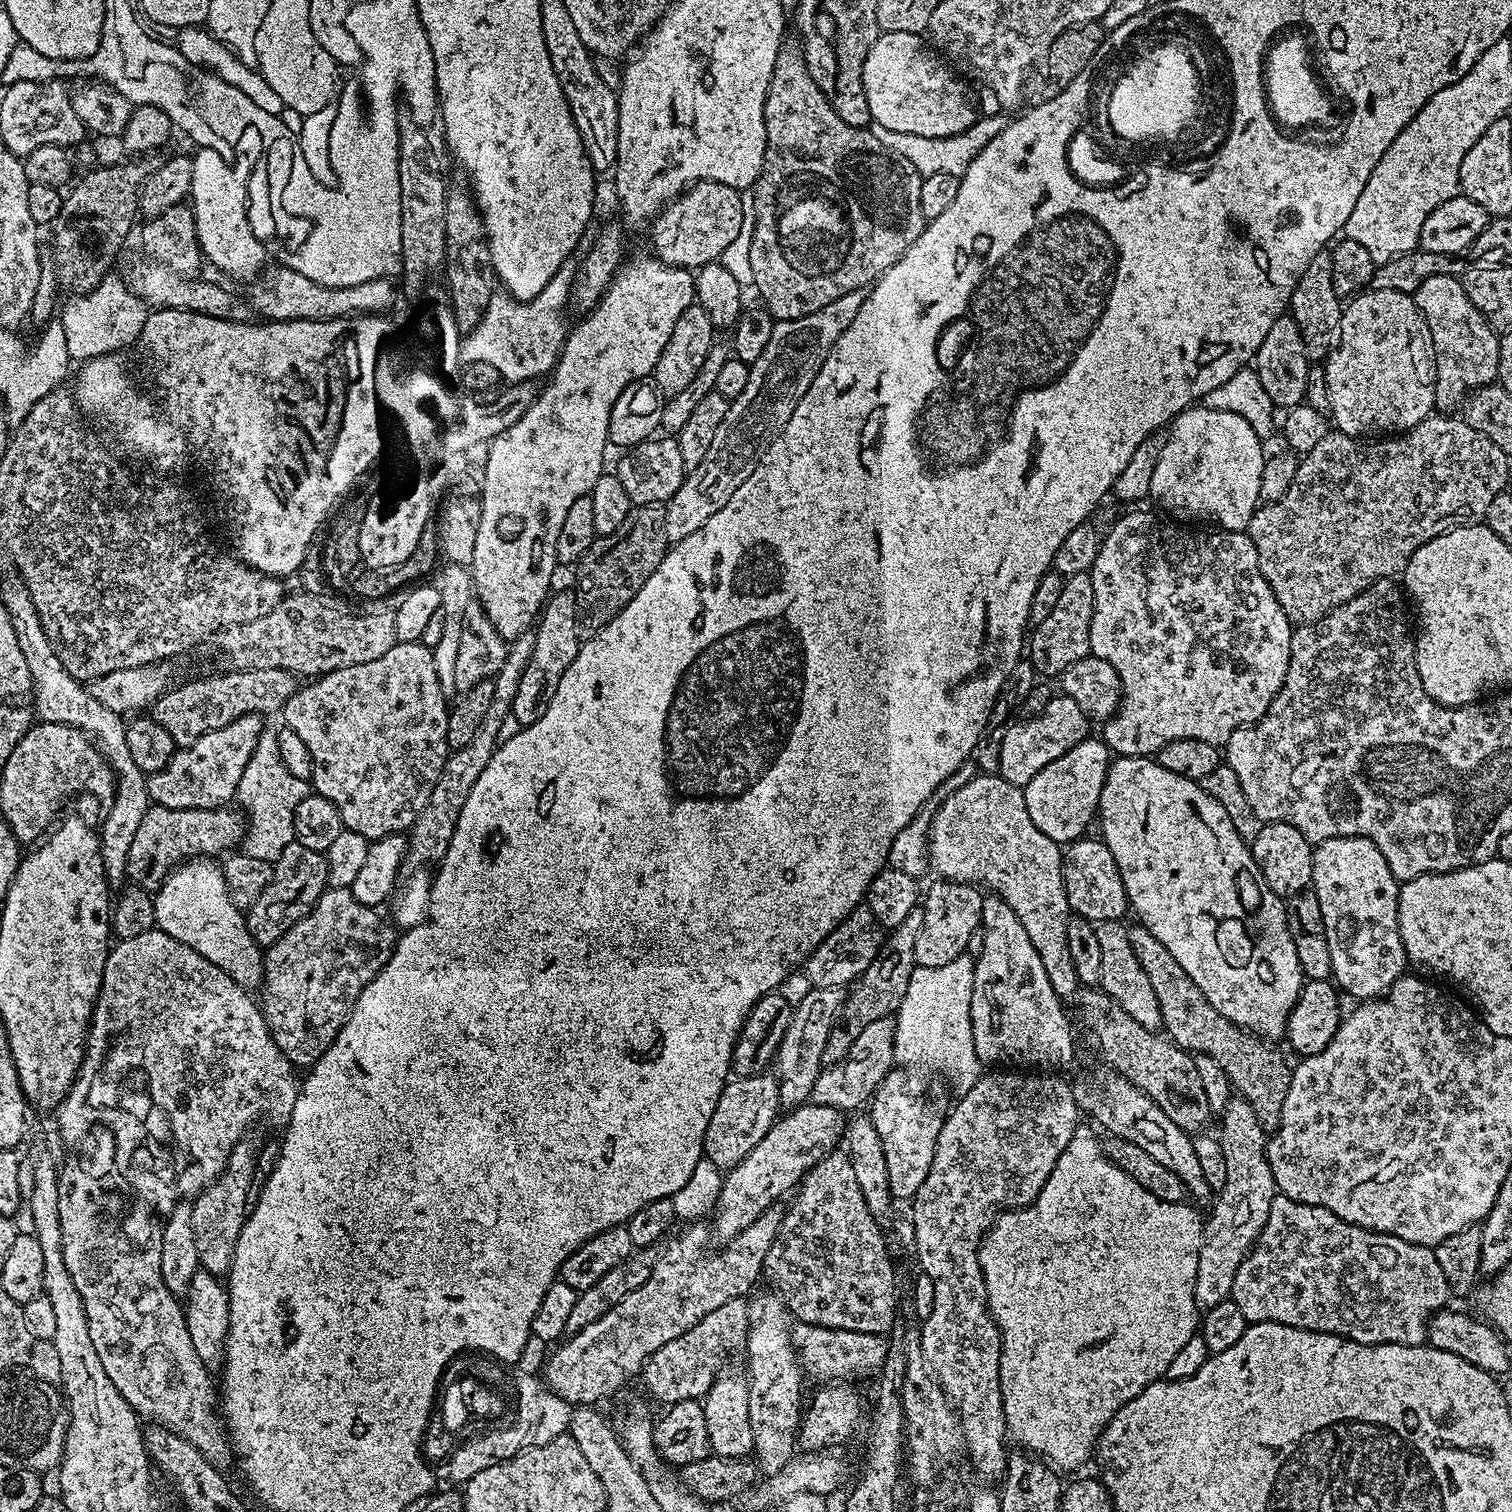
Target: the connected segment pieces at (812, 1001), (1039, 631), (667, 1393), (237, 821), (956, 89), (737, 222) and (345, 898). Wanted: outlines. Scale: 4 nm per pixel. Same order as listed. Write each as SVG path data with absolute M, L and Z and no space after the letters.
M812 987L806 998L793 1007L790 1026L782 1038L774 1061L774 1072L780 1081L778 1094L781 1109L800 1108L811 1101L814 1082L818 1082L820 1069L825 1067L822 1050L826 1050L826 1038L830 1038L830 1030L842 1010L845 995L844 988Z
M1084 572L1067 577L1054 610L1050 610L1050 614L1046 614L1046 618L1042 618L1042 622L1031 629L1026 644L1027 655L1041 677L1059 677L1066 666L1074 666L1074 662L1090 655L1090 618L1094 618L1094 586L1091 575Z
M739 1296L718 1310L710 1310L686 1334L678 1334L674 1342L666 1342L662 1350L658 1350L644 1364L642 1381L648 1387L648 1392L656 1400L661 1400L664 1406L671 1406L687 1400L700 1400L707 1396L710 1386L716 1377L721 1375L724 1359L731 1352L745 1347L748 1342L748 1306L749 1301Z
M161 804L149 806L134 834L134 842L131 843L130 854L126 858L127 879L140 888L155 890L163 884L173 868L179 868L184 861L193 858L216 858L235 849L243 841L246 817L243 811L228 807L232 806L214 808L171 808Z
M881 32L874 46L870 46L870 54L866 54L862 82L873 121L886 126L886 130L898 130L898 134L946 138L966 130L978 118L977 105L964 89L965 81L929 47L923 35L914 32Z
M699 180L697 184L684 189L676 199L664 205L651 221L655 259L673 268L689 270L698 270L704 264L719 261L723 257L720 255L746 228L746 200L740 196L743 195L737 189L713 180Z
M328 888L314 902L312 911L294 922L278 942L267 945L258 1003L278 1050L297 1069L311 1068L326 1054L348 1021L358 994L396 948L397 929L384 924L380 914L358 902L351 888Z

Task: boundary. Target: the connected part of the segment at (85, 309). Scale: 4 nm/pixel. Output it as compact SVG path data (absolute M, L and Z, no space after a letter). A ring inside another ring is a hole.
M104 279L94 290L71 297L72 300L58 313L58 319L66 334L66 350L72 362L87 362L104 356L107 352L127 349L127 344L135 345L142 334L149 309L128 288L123 279Z

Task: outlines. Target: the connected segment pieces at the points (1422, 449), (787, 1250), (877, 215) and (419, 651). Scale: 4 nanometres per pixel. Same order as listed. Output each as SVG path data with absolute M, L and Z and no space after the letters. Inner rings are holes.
M1433 414L1418 422L1418 426L1414 426L1409 432L1392 434L1387 438L1372 438L1367 442L1350 437L1339 430L1329 430L1326 438L1322 438L1322 442L1314 446L1314 450L1303 453L1298 474L1294 474L1294 482L1290 482L1290 490L1286 490L1286 494L1282 494L1278 502L1261 503L1253 512L1246 531L1254 542L1254 550L1258 550L1258 566L1262 570L1262 578L1266 578L1270 590L1274 590L1274 598L1278 598L1278 606L1282 606L1282 610L1293 625L1313 624L1338 606L1350 602L1350 598L1364 592L1374 581L1399 577L1410 562L1414 550L1418 550L1418 546L1430 542L1435 536L1449 532L1451 528L1463 528L1483 521L1486 510L1490 510L1490 501L1498 498L1498 494L1509 487L1509 453L1494 446L1494 442L1490 442L1486 434L1474 430L1474 426L1470 426L1467 420L1463 418L1451 420L1448 416L1451 415Z
M833 1150L823 1156L805 1174L791 1200L792 1205L787 1205L784 1221L780 1223L778 1234L764 1259L763 1275L766 1280L768 1276L773 1284L775 1295L784 1301L785 1308L799 1323L855 1332L887 1333L898 1315L896 1268L888 1257L881 1221L870 1214L866 1198L862 1198L847 1151Z
M781 43L778 50L778 58L774 58L774 74L770 78L770 86L766 90L766 102L764 103L764 121L766 122L766 154L762 162L760 177L756 179L750 195L750 212L756 215L756 221L751 221L752 241L748 244L748 268L752 271L752 280L756 283L756 288L760 291L763 307L767 308L768 313L776 320L793 320L802 318L806 314L814 314L814 310L822 310L822 306L830 306L834 298L842 298L842 294L850 294L850 290L859 288L867 289L869 285L880 279L885 270L894 266L910 246L922 234L925 226L922 209L918 207L918 190L920 189L921 175L902 154L894 154L868 128L855 128L842 118L830 106L826 94L818 90L818 82L810 74L810 70L804 61L804 50L799 43Z
M396 643L393 648L386 650L382 658L374 658L374 662L362 662L354 666L342 666L333 672L323 673L297 687L294 695L284 703L282 709L283 723L306 742L306 750L310 750L312 759L311 787L315 795L334 802L338 814L342 818L345 829L349 832L357 832L366 837L369 842L389 836L395 832L404 834L412 827L413 822L418 818L422 806L426 806L426 798L430 798L430 790L434 790L434 782L438 782L438 774L442 774L442 766L448 760L449 746L446 742L446 722L448 721L449 701L446 693L438 682L438 670L434 670L434 658L431 648L425 644L401 644Z

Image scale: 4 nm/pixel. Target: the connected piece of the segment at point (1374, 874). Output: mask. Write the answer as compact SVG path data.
M1339 836L1319 841L1312 850L1310 888L1316 893L1318 906L1322 906L1322 922L1326 922L1326 942L1330 942L1332 980L1337 989L1350 993L1361 1002L1375 1000L1390 991L1394 982L1405 975L1409 962L1398 926L1400 884L1390 866L1386 866L1382 850L1378 850L1372 840L1361 836Z

